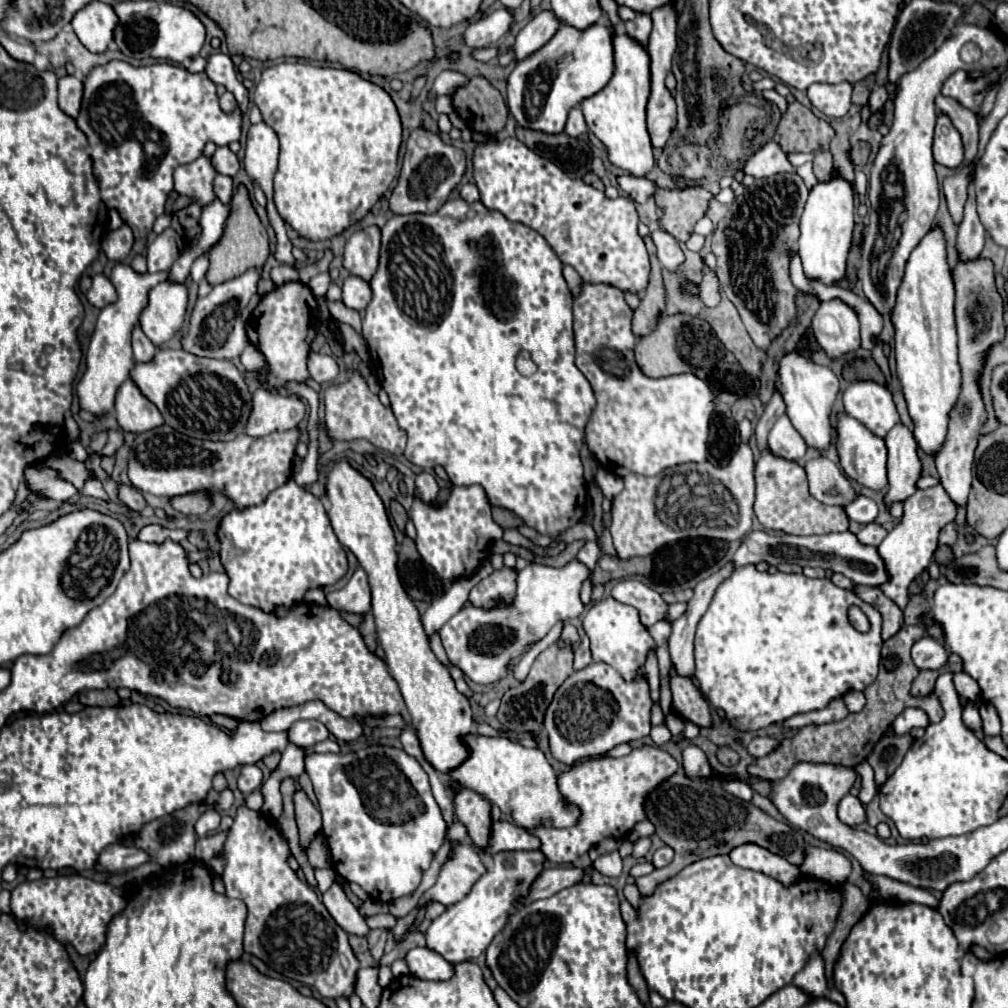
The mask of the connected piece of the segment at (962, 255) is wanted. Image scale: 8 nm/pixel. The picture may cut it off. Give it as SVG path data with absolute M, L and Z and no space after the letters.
M969 187L969 199L965 203L965 217L959 225L957 235L957 257L959 261L975 261L981 257L981 251L985 247L985 227L979 221L977 209L975 209L975 189Z

